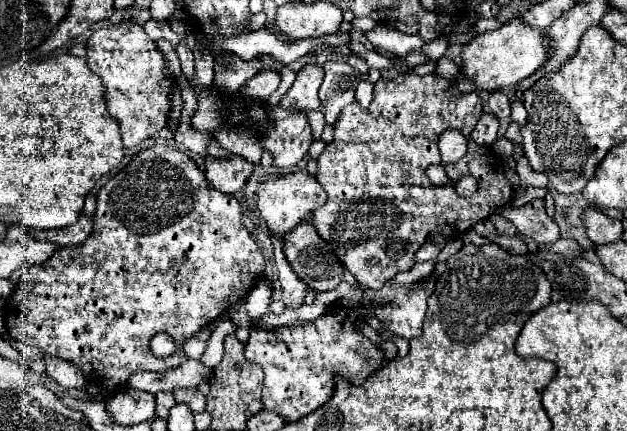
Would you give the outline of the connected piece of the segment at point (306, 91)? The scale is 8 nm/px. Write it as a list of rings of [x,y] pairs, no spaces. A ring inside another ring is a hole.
[[[305,64],[297,72],[297,80],[291,90],[283,96],[279,106],[283,110],[319,110],[319,86],[321,86],[323,68]]]

